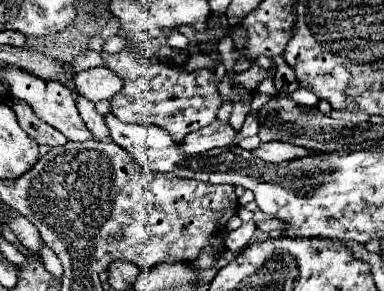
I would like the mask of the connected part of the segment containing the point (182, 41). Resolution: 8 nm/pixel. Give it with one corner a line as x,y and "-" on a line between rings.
170,30
168,33
167,42
169,46
179,49
181,51
188,52
190,41
177,30

